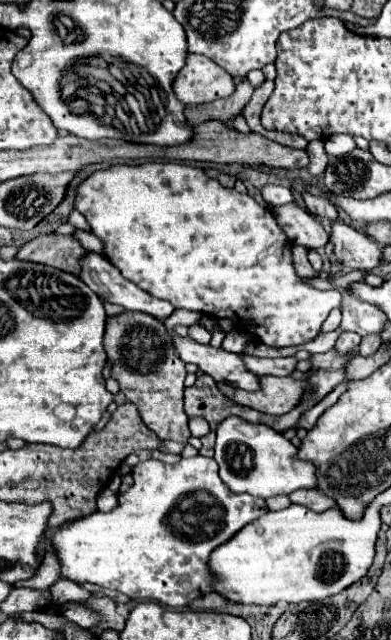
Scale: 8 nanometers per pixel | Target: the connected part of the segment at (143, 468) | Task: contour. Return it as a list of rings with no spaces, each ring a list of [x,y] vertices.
[[[203,455],[189,459],[181,457],[173,465],[155,459],[143,461],[133,467],[133,479],[135,483],[125,493],[119,493],[115,509],[107,513],[95,511],[93,515],[59,527],[51,535],[51,545],[61,567],[61,579],[115,589],[133,601],[153,601],[173,609],[187,607],[189,601],[211,591],[213,575],[207,569],[209,553],[229,541],[247,523],[267,513],[267,505],[259,497],[229,491],[219,477],[215,459]]]

